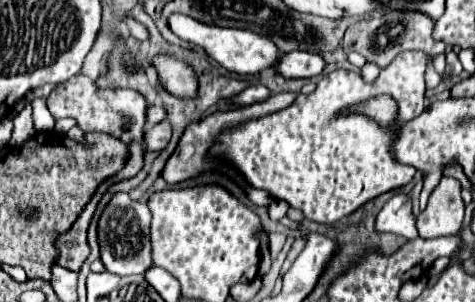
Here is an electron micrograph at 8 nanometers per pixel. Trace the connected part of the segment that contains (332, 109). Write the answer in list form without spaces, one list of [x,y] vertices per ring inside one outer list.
[[[403,52],[391,66],[381,70],[373,84],[365,84],[359,72],[335,70],[317,84],[313,94],[299,94],[291,106],[279,112],[225,130],[213,142],[209,158],[225,160],[243,174],[249,186],[299,208],[307,220],[319,224],[339,222],[365,202],[407,186],[415,176],[415,168],[393,160],[391,136],[383,128],[359,114],[341,116],[341,108],[389,94],[397,100],[403,120],[417,118],[425,108],[425,68],[427,56],[423,52]]]

